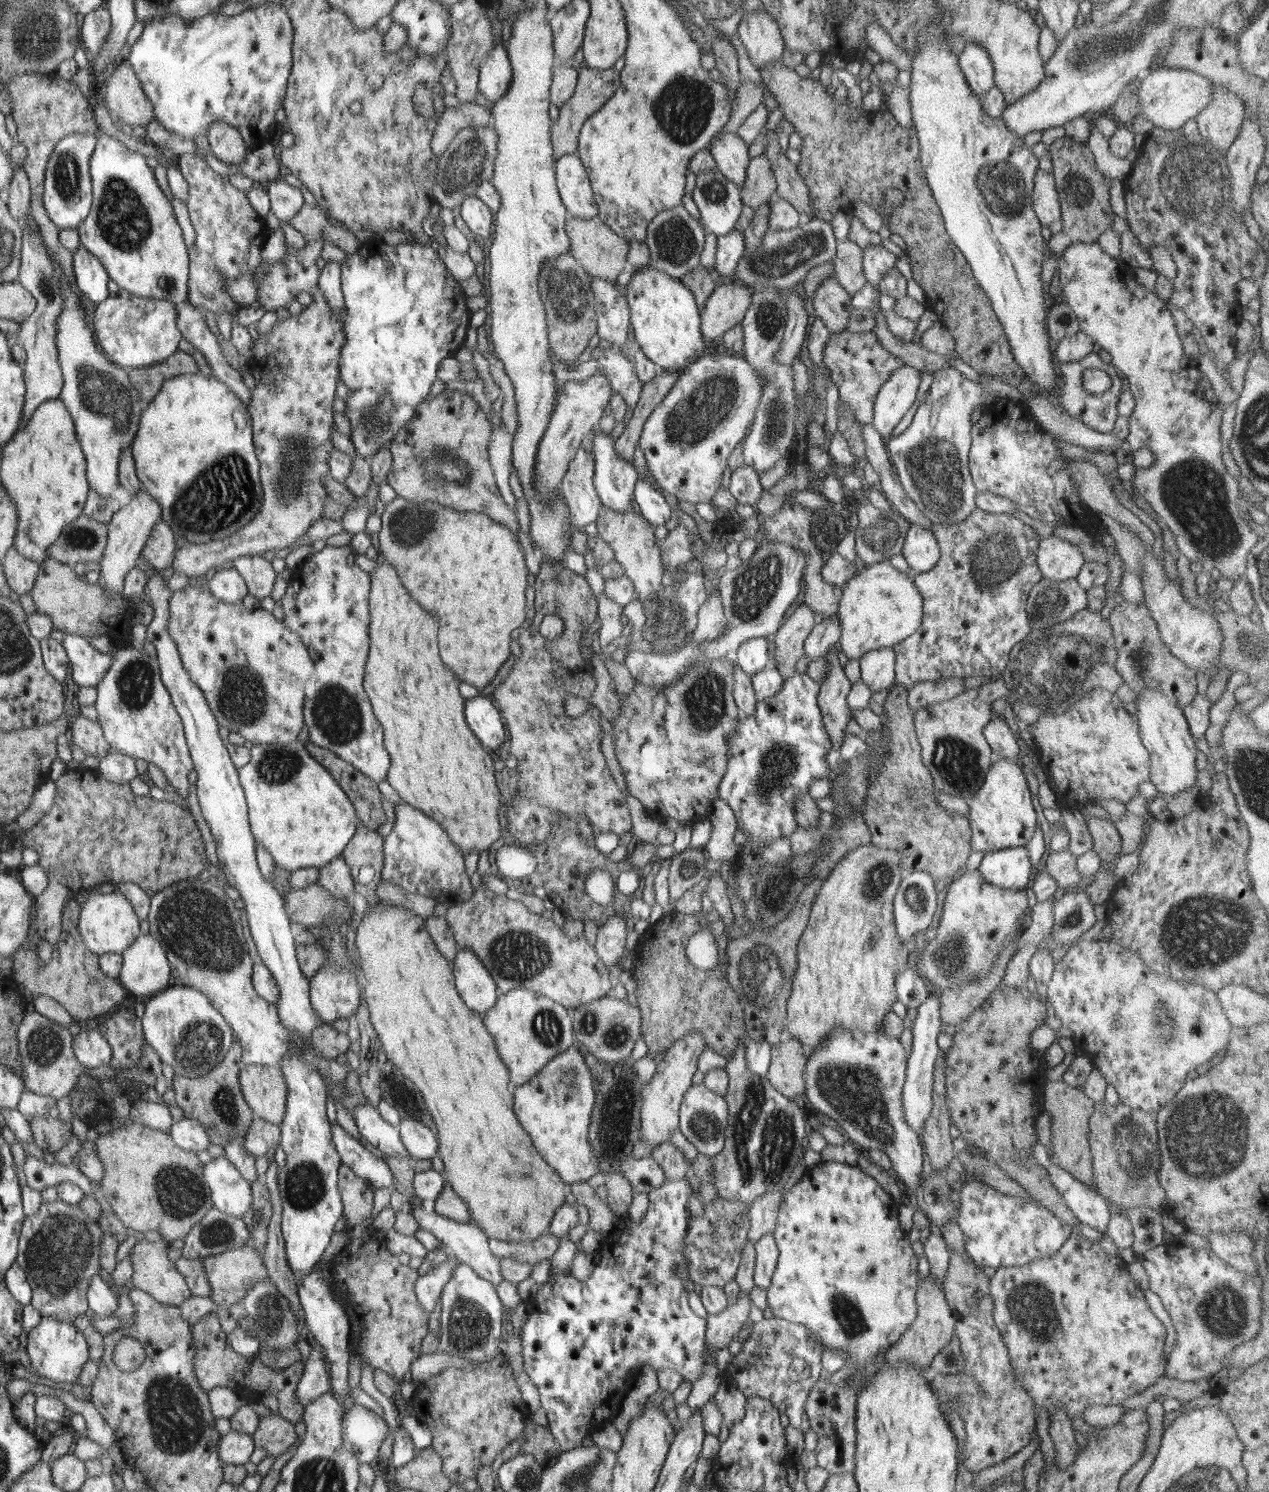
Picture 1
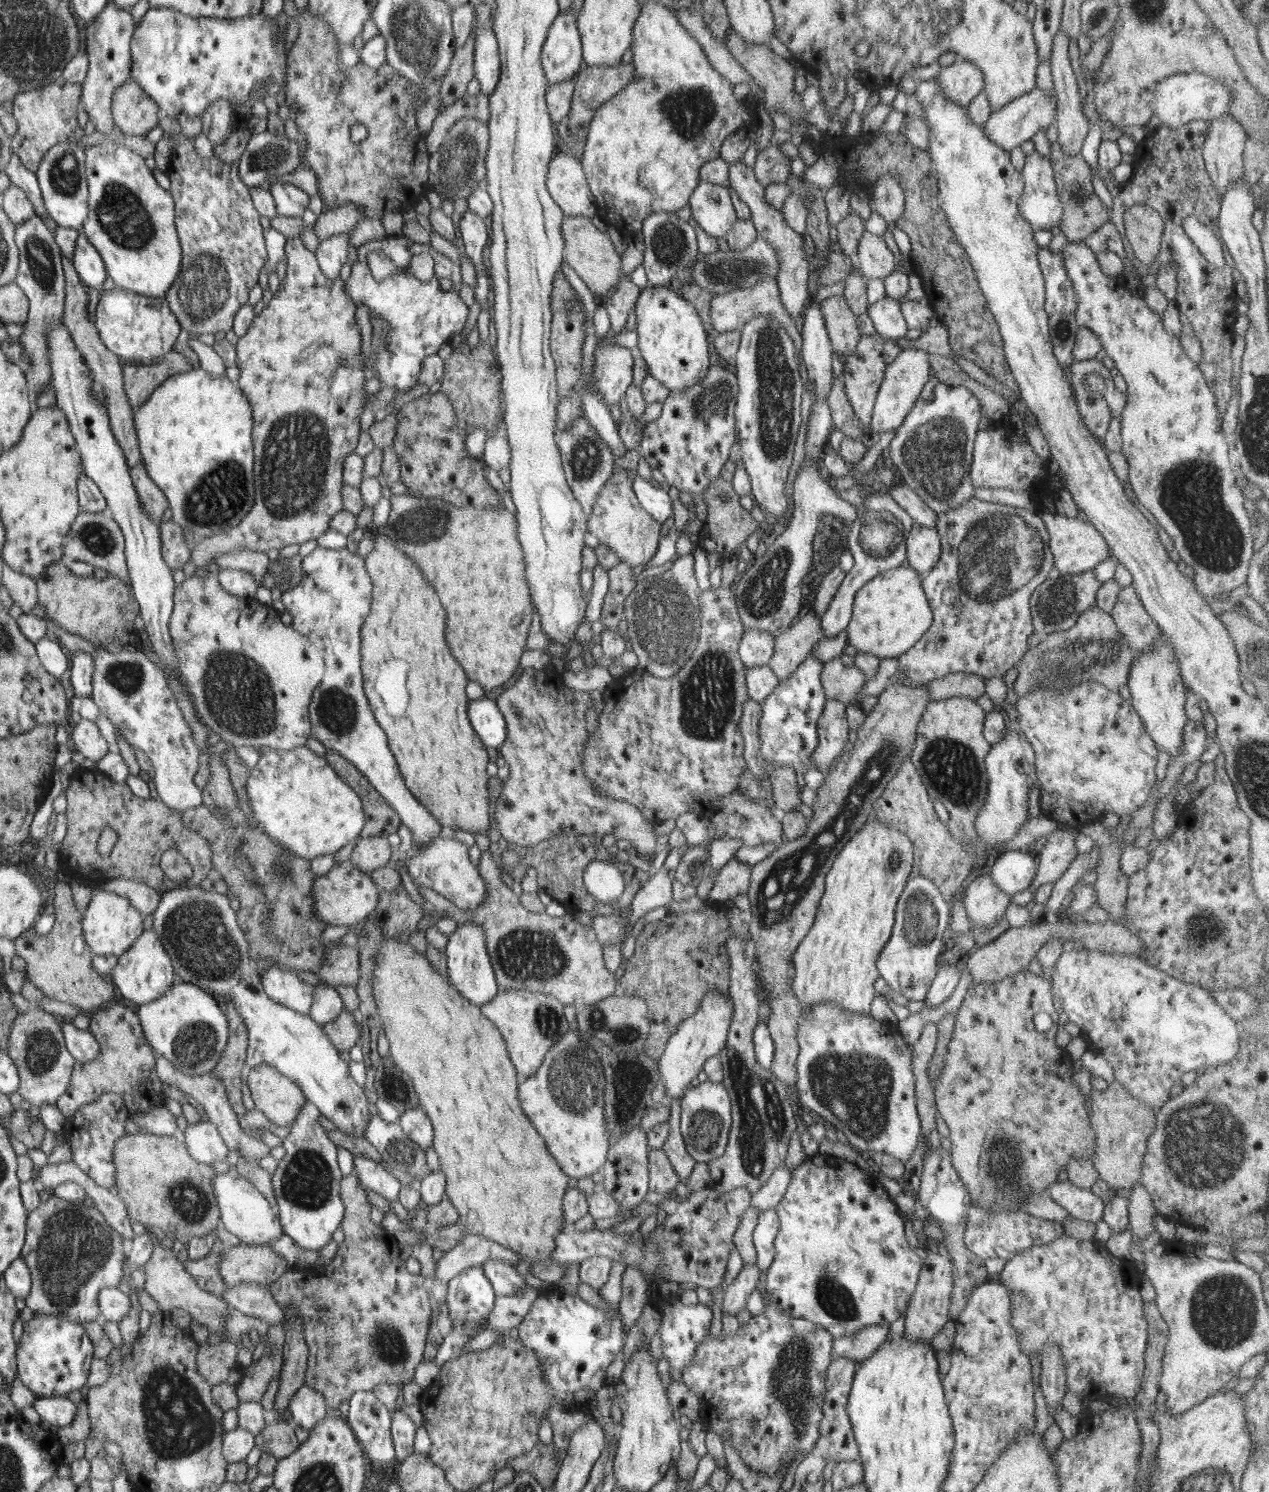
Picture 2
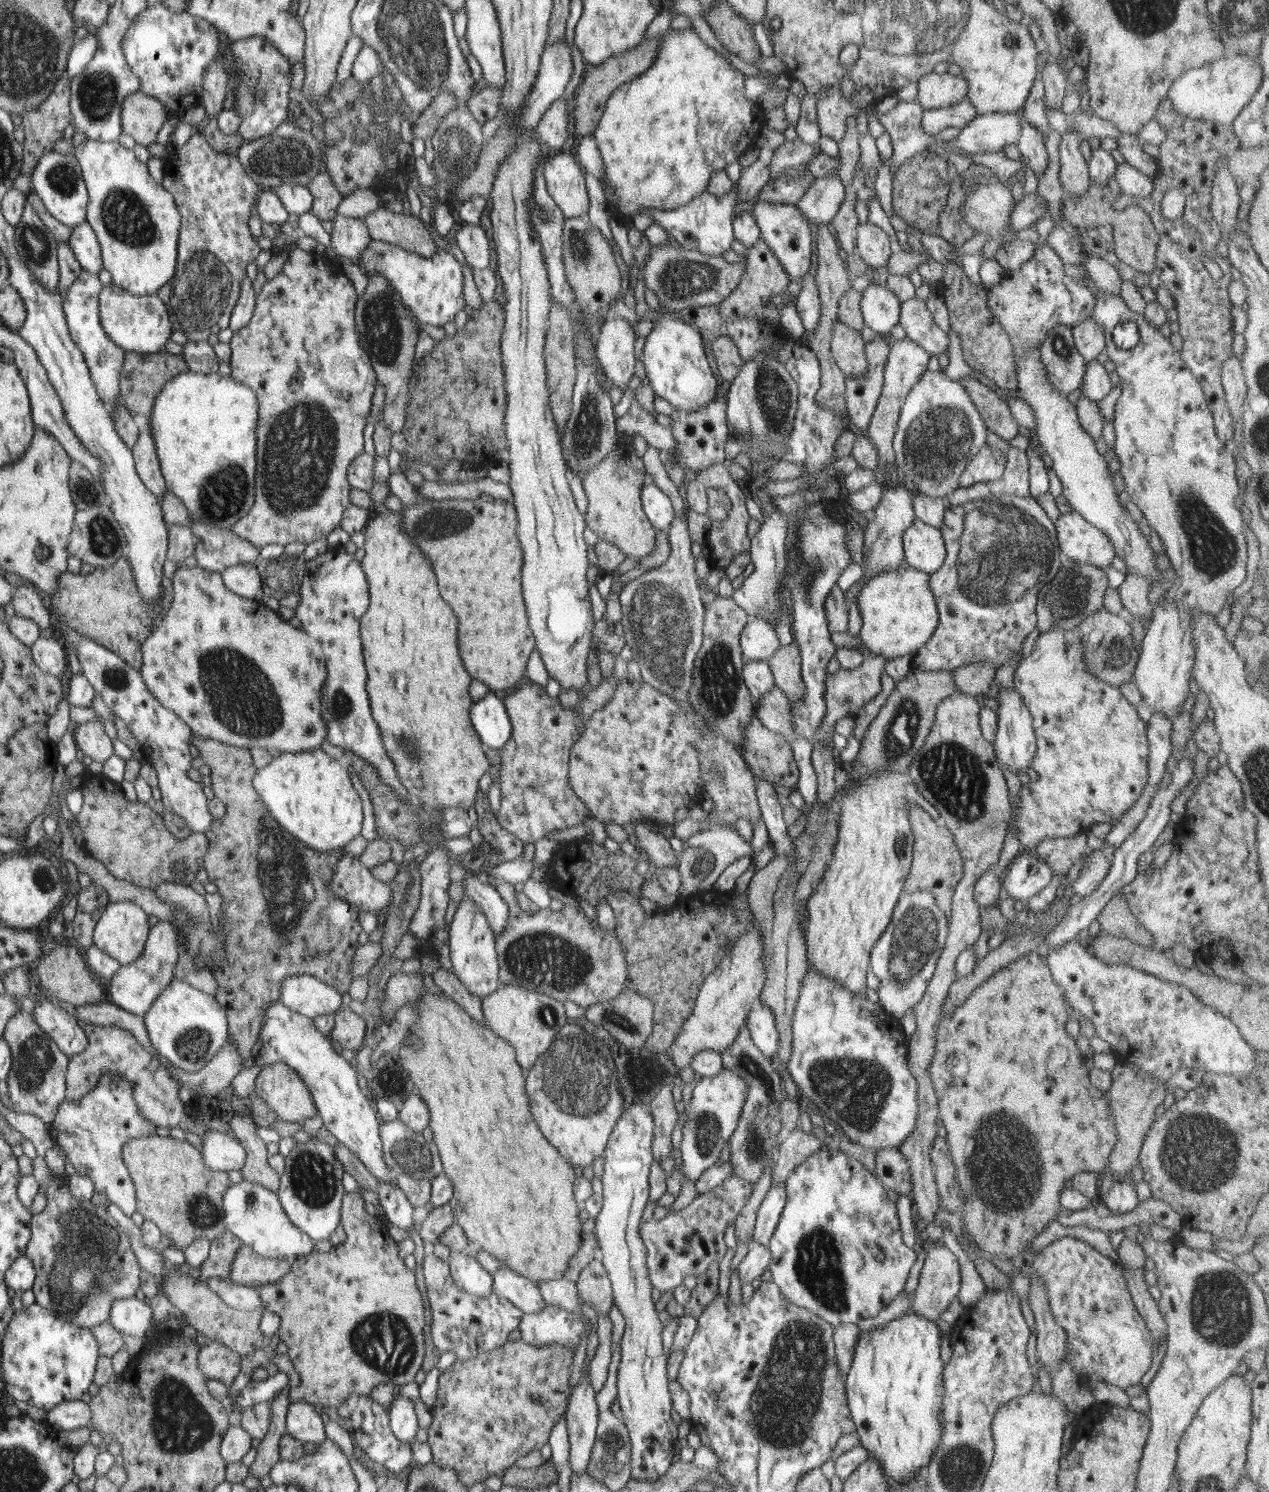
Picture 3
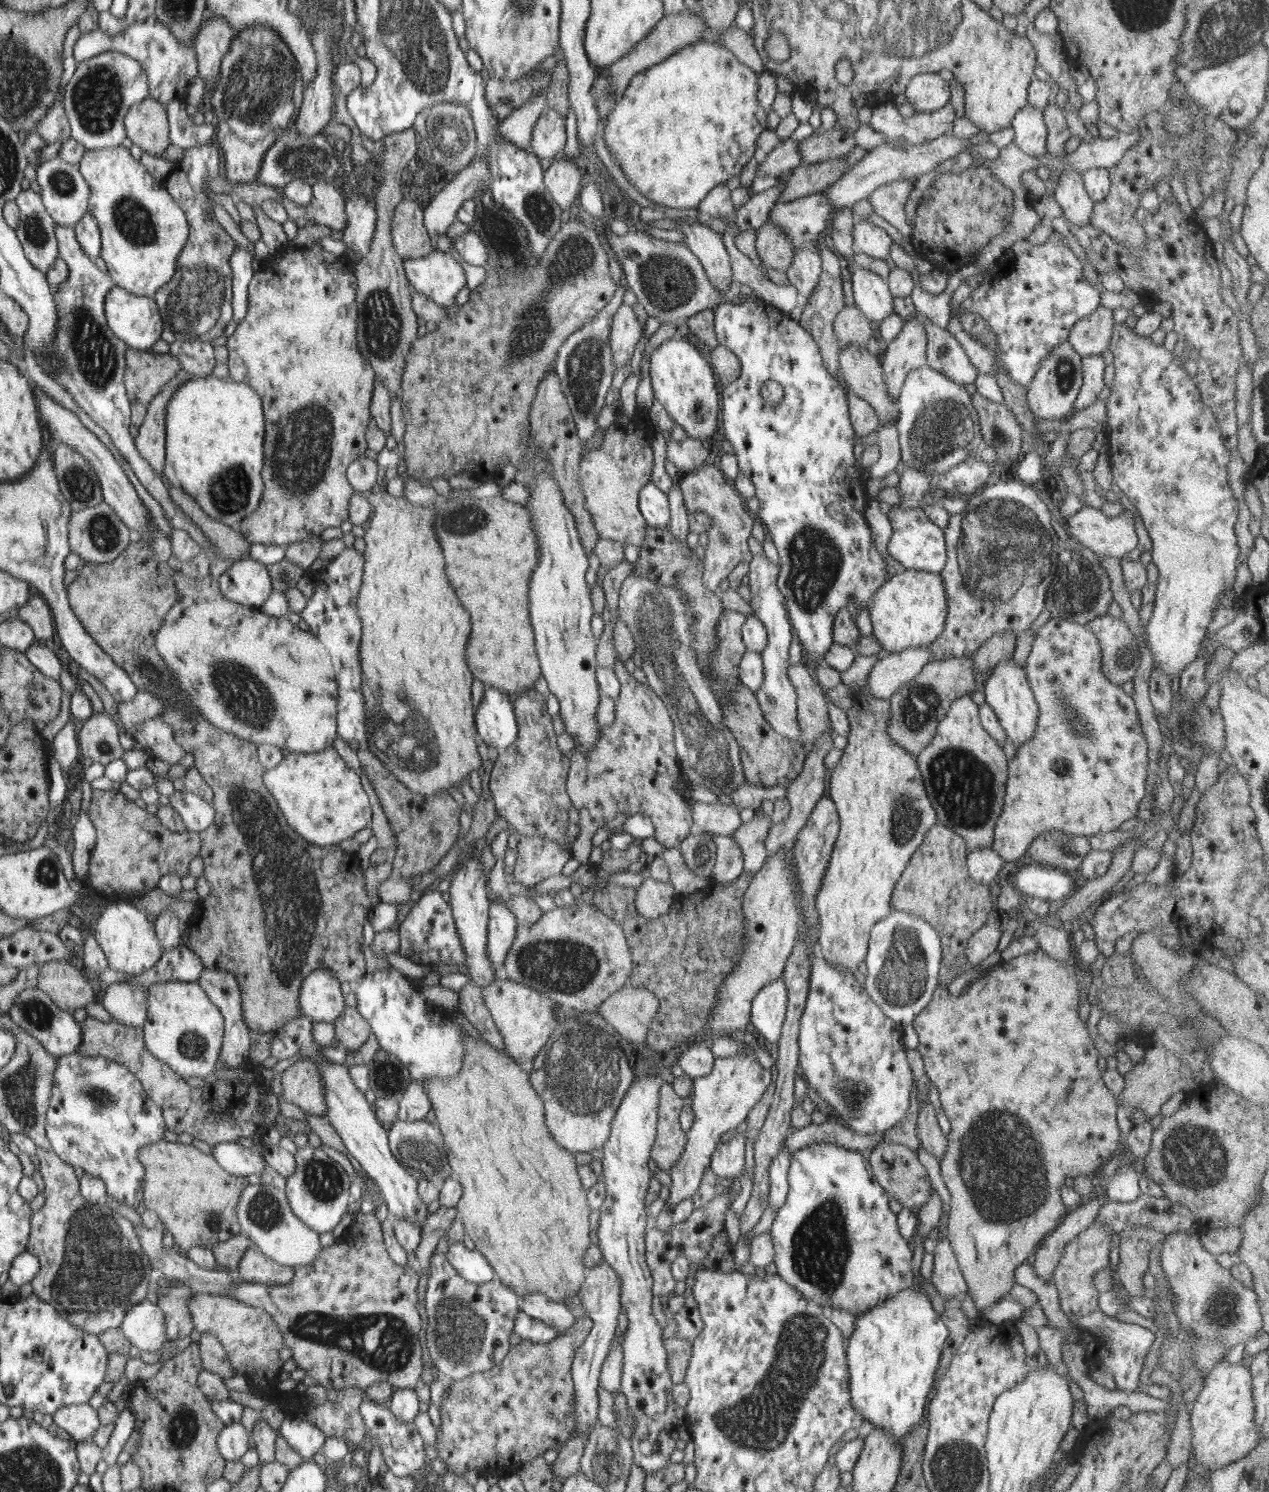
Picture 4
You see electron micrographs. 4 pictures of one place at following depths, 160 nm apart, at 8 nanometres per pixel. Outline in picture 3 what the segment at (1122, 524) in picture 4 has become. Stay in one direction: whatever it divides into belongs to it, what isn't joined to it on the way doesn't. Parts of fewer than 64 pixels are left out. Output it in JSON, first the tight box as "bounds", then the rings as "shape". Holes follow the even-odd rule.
{"bounds":[1054,513,1115,568],"shape":[[[1080,513],[1061,514],[1054,523],[1061,554],[1074,562],[1108,568],[1115,556],[1115,548],[1106,534],[1090,524]]]}

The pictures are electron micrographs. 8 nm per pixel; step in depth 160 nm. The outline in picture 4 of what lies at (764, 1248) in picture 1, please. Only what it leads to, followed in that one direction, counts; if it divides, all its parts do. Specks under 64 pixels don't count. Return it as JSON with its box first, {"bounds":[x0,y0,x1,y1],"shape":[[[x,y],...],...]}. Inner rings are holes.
{"bounds":[769,1142,791,1210],"shape":[[[783,1142],[779,1153],[774,1157],[769,1168],[769,1205],[777,1208],[777,1210],[785,1204],[789,1191],[787,1176],[791,1156],[791,1152],[787,1150],[787,1146]]]}

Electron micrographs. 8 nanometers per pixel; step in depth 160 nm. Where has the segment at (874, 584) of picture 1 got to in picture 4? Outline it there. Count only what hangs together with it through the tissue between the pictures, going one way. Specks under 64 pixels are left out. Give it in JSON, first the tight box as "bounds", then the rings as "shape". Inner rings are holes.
{"bounds":[870,569,948,654],"shape":[[[905,569],[876,590],[870,604],[873,635],[881,644],[883,654],[908,648],[928,647],[945,627],[948,600],[940,573]]]}

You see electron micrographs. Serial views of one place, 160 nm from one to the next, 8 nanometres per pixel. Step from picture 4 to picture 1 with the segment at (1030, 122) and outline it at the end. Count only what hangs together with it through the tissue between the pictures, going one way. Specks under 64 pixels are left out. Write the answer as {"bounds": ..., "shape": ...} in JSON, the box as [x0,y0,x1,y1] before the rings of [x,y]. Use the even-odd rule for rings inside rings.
{"bounds":[1032,169,1061,227],"shape":[[[1039,169],[1035,173],[1032,206],[1042,227],[1048,227],[1061,218],[1060,198],[1052,173]]]}

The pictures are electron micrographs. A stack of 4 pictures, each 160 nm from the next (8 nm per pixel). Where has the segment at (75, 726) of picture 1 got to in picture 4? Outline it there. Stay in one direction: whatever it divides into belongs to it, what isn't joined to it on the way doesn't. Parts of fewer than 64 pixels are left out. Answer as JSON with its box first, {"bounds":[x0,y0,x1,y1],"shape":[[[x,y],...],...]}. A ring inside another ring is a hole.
{"bounds":[77,713,124,765],"shape":[[[94,713],[90,718],[79,723],[77,741],[79,752],[85,758],[103,765],[120,759],[124,754],[123,746],[119,741],[122,727],[104,713]]]}

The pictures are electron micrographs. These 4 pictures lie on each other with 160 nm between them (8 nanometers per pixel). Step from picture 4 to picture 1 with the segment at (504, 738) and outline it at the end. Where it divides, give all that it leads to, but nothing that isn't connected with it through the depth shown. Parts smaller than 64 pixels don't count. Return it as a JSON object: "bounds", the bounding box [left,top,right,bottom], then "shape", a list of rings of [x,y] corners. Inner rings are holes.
{"bounds":[468,692,506,751],"shape":[[[481,692],[468,700],[468,726],[476,734],[480,734],[480,742],[484,746],[495,751],[506,738],[500,713],[492,700],[488,700],[488,692]]]}

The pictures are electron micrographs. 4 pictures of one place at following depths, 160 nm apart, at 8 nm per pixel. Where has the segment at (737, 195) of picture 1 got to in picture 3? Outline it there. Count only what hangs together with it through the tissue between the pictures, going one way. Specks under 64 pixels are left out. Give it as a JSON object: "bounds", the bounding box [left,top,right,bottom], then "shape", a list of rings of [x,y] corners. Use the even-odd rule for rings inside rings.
{"bounds":[648,190,735,256],"shape":[[[706,190],[688,204],[674,210],[648,208],[648,213],[653,214],[654,223],[662,225],[686,249],[716,256],[728,250],[734,242],[732,210],[735,204],[732,192],[717,197]]]}

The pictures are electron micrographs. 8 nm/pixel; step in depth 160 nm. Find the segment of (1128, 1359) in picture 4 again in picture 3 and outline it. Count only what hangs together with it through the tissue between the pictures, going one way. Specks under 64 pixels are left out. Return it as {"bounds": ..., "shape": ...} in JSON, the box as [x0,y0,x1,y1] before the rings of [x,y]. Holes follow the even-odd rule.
{"bounds":[1023,1240,1154,1390],"shape":[[[1058,1240],[1052,1246],[1047,1245],[1040,1249],[1032,1258],[1032,1262],[1028,1262],[1028,1267],[1024,1268],[1023,1271],[1026,1270],[1031,1279],[1040,1279],[1040,1282],[1044,1283],[1044,1292],[1050,1297],[1050,1313],[1054,1316],[1056,1325],[1067,1335],[1067,1358],[1072,1370],[1080,1376],[1096,1374],[1104,1382],[1124,1390],[1140,1385],[1142,1376],[1152,1366],[1154,1339],[1133,1304],[1124,1278],[1124,1267],[1118,1263],[1115,1256],[1106,1258],[1098,1254],[1092,1246],[1080,1244],[1078,1240]]]}

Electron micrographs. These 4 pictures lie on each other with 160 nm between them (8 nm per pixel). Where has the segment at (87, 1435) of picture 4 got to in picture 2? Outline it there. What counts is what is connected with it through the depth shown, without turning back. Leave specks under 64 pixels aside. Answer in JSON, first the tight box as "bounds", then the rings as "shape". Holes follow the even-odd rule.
{"bounds":[32,1397,77,1432],"shape":[[[64,1397],[36,1398],[32,1404],[42,1420],[58,1426],[63,1432],[72,1424],[77,1405]]]}

